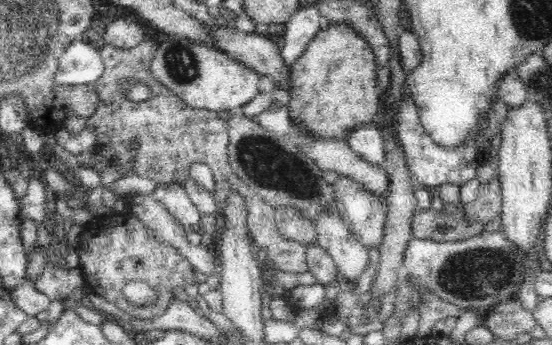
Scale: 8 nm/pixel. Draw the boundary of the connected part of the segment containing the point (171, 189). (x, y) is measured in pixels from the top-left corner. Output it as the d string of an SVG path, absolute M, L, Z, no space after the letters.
M179 183L158 185L152 191L152 197L181 222L189 231L199 230L201 213L188 197L184 185Z

